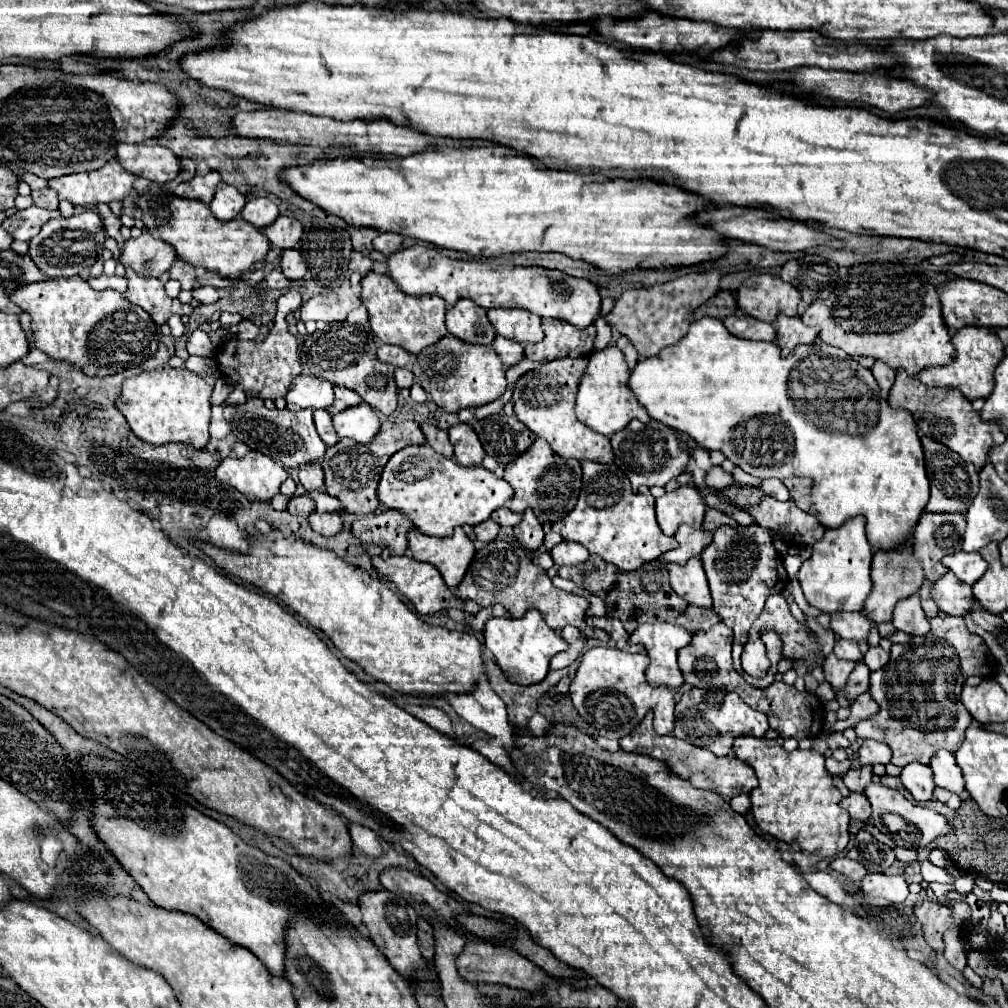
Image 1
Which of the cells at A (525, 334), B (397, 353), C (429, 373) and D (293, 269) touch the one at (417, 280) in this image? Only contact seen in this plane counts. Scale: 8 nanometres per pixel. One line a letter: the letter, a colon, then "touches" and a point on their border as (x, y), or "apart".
A: touches (516, 307)
B: apart
C: apart
D: apart

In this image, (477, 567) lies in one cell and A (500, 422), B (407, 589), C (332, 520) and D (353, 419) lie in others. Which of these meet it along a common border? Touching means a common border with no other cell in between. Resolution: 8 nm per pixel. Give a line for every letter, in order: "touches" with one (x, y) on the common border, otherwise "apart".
A: apart
B: touches (458, 597)
C: apart
D: apart

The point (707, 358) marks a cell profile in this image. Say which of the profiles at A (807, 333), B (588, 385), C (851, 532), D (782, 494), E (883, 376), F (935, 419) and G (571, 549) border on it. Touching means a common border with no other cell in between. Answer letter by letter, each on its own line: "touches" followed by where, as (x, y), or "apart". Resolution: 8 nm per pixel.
A: touches (792, 348)
B: touches (637, 398)
C: touches (865, 528)
D: touches (780, 481)
E: touches (877, 383)
F: touches (905, 410)
G: apart

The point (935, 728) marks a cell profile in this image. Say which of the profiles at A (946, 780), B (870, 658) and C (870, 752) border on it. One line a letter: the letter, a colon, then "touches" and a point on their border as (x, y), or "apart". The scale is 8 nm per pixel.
A: touches (938, 750)
B: touches (884, 664)
C: touches (883, 742)

